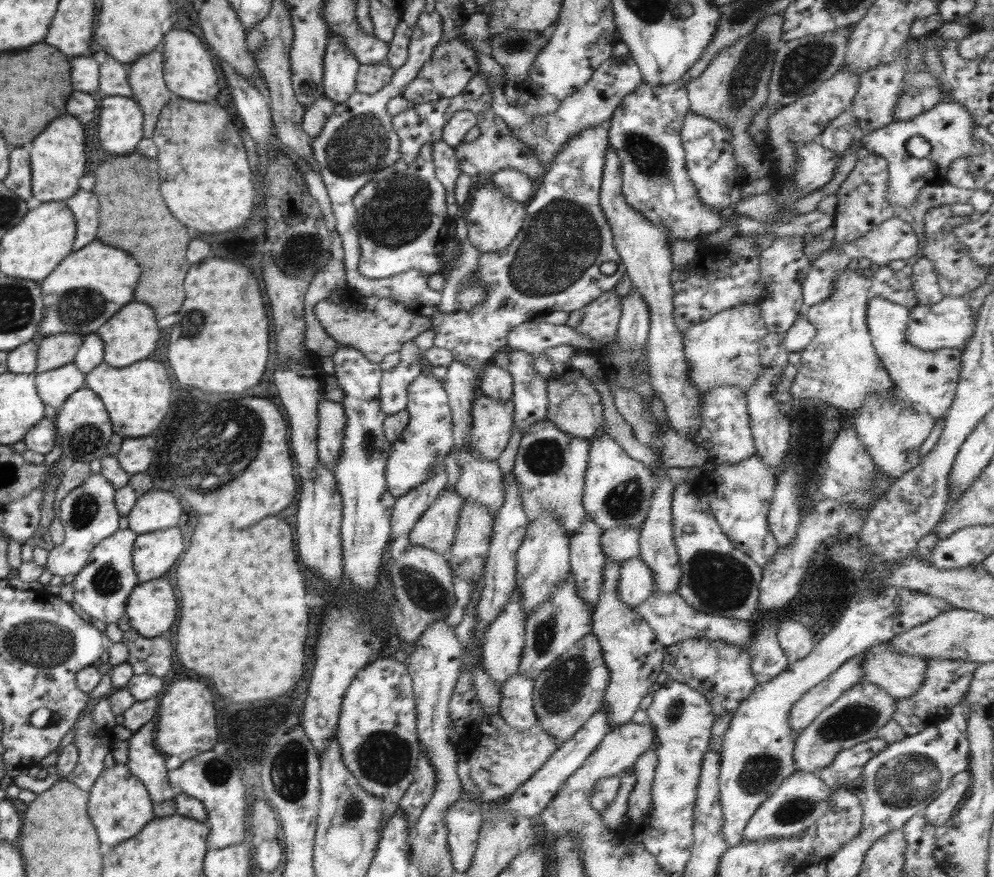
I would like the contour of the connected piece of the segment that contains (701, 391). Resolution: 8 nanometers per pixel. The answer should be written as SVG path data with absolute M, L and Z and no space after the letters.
M755 300L755 302L733 306L714 314L710 320L689 326L689 329L683 332L684 357L690 366L692 383L698 387L698 395L702 397L702 402L704 397L708 395L708 391L722 385L738 387L738 389L742 389L742 393L746 394L754 387L756 379L760 377L762 364L760 364L759 347L762 338L768 334L768 330L758 307L758 302L759 300Z

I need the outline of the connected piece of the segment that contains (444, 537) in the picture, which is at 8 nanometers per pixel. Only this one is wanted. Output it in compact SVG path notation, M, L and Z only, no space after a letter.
M456 490L442 491L408 532L410 544L447 554L456 536L463 501Z

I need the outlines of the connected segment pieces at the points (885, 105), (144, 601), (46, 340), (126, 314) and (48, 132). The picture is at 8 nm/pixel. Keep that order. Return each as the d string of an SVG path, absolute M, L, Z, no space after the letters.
M901 48L897 60L885 62L876 68L871 68L860 76L860 86L858 92L851 102L849 110L857 120L857 127L861 134L870 134L873 130L878 130L893 121L895 102L900 99L902 92L903 76L907 67L907 48Z
M153 578L139 582L127 600L125 615L129 618L130 627L144 638L164 636L176 620L178 602L172 586L162 580Z
M61 332L38 338L39 350L35 373L44 373L72 364L82 342L81 334L71 332Z
M130 302L110 317L98 330L97 335L104 344L104 362L114 368L126 368L134 362L148 359L156 350L160 328L156 325L155 312L143 302Z
M67 112L60 118L54 118L44 132L30 142L28 146L31 164L31 193L40 202L68 200L80 186L78 180L86 172L86 154L84 153L83 124Z

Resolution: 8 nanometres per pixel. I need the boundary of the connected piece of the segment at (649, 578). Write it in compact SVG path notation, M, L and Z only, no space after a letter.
M634 556L621 564L618 596L636 610L653 593L654 581L653 570L639 556Z

